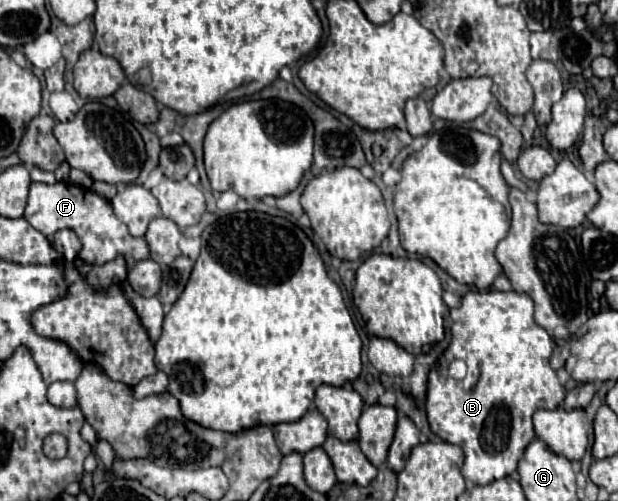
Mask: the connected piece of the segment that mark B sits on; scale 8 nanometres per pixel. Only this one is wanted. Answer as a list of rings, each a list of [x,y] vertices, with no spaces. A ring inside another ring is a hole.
[[[487,290],[487,292],[467,292],[461,298],[461,306],[452,309],[450,317],[453,319],[451,326],[451,342],[447,346],[447,350],[439,356],[439,360],[433,364],[431,372],[429,372],[429,382],[427,382],[427,400],[425,400],[425,410],[427,410],[427,420],[429,426],[433,430],[433,434],[437,434],[441,440],[457,444],[463,448],[465,452],[465,462],[461,466],[461,474],[465,480],[473,482],[473,484],[489,484],[491,480],[499,480],[503,476],[509,476],[517,470],[517,462],[523,456],[527,444],[535,438],[535,430],[533,430],[533,422],[531,416],[535,410],[545,406],[547,400],[547,408],[557,408],[563,398],[565,398],[565,388],[561,386],[557,372],[549,366],[549,358],[553,352],[553,338],[547,334],[545,328],[541,328],[535,318],[533,318],[533,300],[529,294],[521,294],[521,292],[499,292],[499,290]],[[505,414],[507,414],[507,446],[505,446]]]

